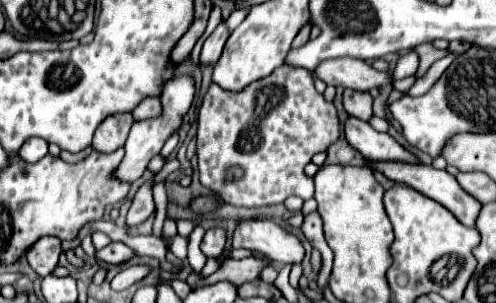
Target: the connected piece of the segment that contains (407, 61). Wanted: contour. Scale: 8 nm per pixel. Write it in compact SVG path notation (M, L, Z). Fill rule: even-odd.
M410 51L406 55L402 55L392 71L392 77L394 79L404 79L408 75L414 75L418 71L418 53L416 51Z

